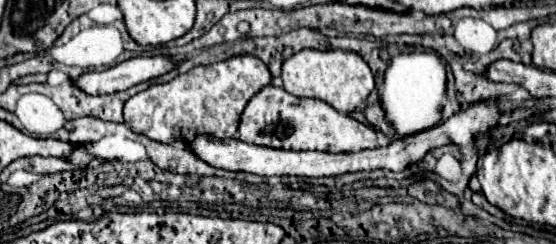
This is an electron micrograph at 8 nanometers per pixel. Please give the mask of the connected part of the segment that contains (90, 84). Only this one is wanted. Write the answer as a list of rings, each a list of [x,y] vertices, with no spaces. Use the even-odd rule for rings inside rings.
[[[134,57],[122,61],[106,71],[90,71],[82,73],[74,79],[74,85],[88,95],[104,95],[104,93],[118,93],[136,83],[148,81],[152,77],[160,77],[170,71],[174,63],[170,57]]]

